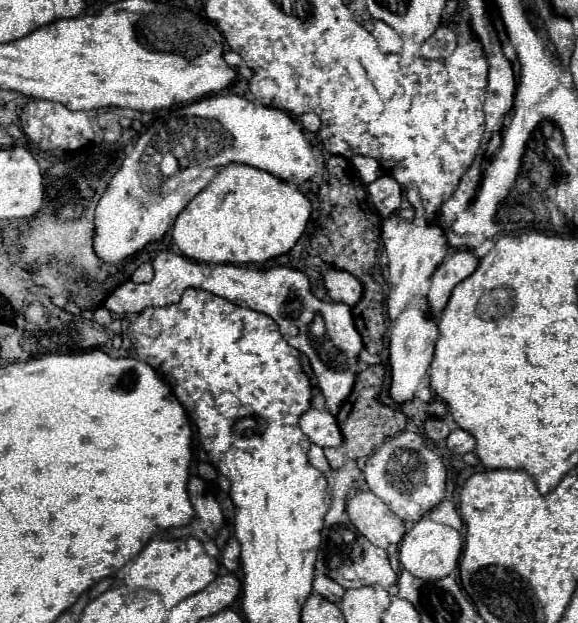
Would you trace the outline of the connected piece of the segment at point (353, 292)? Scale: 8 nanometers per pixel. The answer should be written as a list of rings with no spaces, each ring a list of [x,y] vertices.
[[[330,269],[324,275],[324,285],[334,301],[340,301],[346,305],[354,305],[362,291],[362,285],[358,283],[358,279],[342,269]]]

